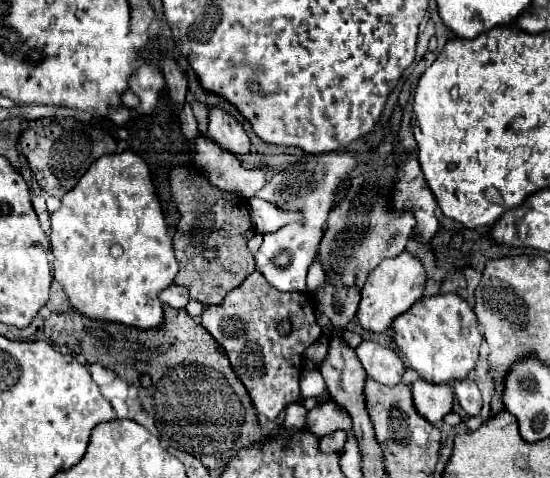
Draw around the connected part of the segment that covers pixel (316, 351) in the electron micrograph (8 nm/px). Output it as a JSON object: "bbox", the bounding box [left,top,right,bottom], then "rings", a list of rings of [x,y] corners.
{"bbox":[304,341,328,364],"rings":[[[317,341],[310,347],[308,347],[304,353],[304,357],[307,360],[315,361],[320,364],[326,357],[328,352],[328,344],[321,341]]]}

